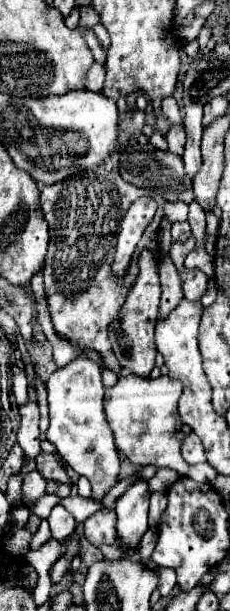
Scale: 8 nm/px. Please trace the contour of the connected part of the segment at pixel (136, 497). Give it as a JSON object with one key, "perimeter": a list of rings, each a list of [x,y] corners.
{"perimeter":[[[137,477],[125,493],[117,499],[117,535],[123,547],[135,549],[147,531],[147,511],[149,511],[149,483]]]}

